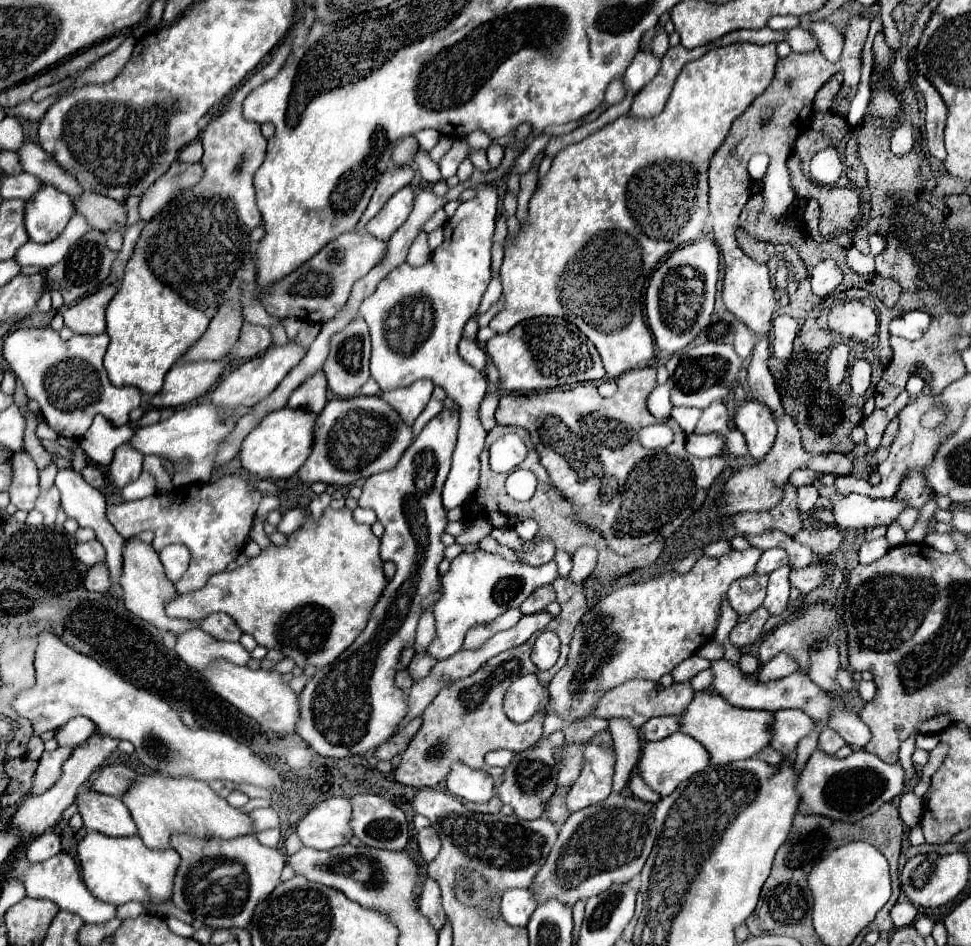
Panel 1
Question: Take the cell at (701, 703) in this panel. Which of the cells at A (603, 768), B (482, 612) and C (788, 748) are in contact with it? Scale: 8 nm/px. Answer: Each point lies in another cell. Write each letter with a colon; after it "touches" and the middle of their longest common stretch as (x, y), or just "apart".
A: apart
B: apart
C: touches (771, 729)

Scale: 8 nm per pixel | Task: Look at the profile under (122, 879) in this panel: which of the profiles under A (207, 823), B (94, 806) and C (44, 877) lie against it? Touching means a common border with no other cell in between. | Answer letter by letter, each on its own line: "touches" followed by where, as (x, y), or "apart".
A: touches (151, 847)
B: touches (110, 835)
C: touches (89, 889)

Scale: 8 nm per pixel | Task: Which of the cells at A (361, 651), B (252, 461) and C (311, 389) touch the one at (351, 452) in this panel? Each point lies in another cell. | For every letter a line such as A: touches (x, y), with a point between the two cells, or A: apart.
A: touches (396, 464)
B: touches (312, 446)
C: touches (323, 407)

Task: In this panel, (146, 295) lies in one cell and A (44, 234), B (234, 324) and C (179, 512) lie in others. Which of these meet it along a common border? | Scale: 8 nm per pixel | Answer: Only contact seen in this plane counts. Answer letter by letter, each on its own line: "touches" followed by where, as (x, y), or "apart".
A: apart
B: touches (204, 332)
C: apart

